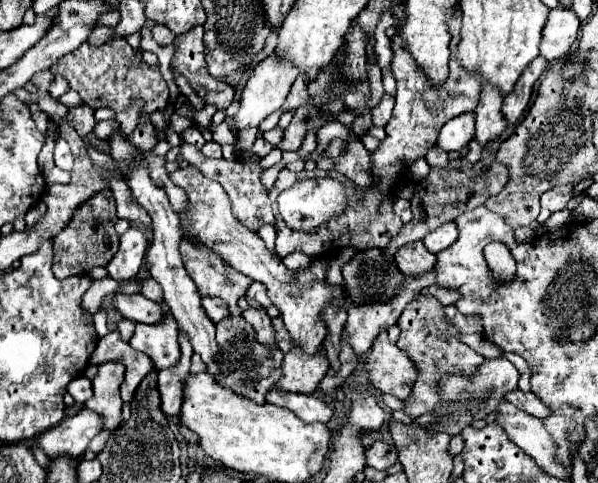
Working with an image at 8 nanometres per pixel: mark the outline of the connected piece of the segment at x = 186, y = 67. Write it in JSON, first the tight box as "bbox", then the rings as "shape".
{"bbox":[170,26,234,110],"shape":[[[196,26],[194,30],[174,38],[176,52],[170,66],[174,72],[182,74],[188,80],[188,84],[204,100],[204,104],[216,104],[216,108],[224,110],[234,98],[234,88],[208,74],[202,32],[202,26]]]}

